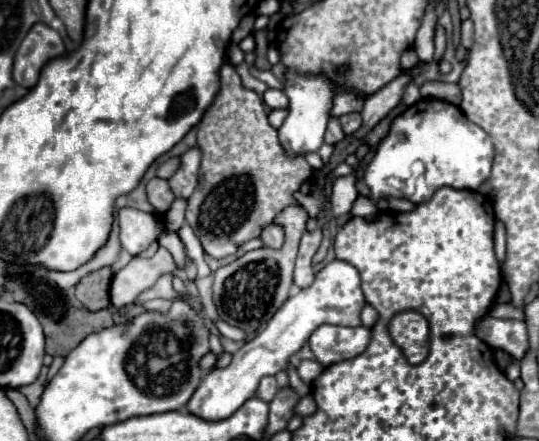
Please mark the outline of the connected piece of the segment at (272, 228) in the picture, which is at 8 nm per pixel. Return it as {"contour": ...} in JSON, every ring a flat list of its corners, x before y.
{"contour":[[269,223,261,229,259,239,263,241,263,247,271,247,271,249,281,249,283,247,283,227,277,223]]}

